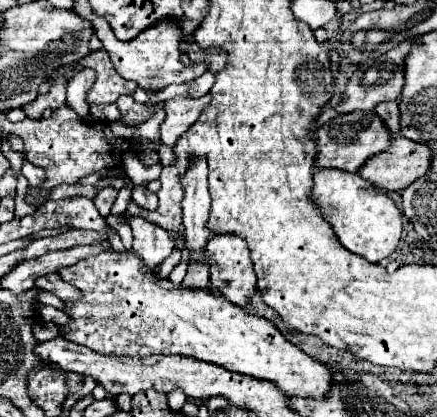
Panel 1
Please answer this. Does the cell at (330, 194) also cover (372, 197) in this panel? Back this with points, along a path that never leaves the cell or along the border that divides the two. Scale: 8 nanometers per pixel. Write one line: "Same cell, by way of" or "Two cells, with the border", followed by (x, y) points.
Same cell, by way of (351, 196)

